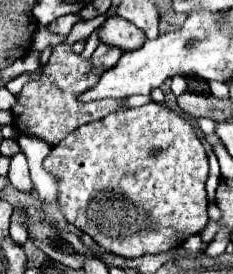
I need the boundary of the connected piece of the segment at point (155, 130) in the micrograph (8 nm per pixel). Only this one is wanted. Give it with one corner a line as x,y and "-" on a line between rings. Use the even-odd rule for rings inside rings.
165,104
127,108
103,120
81,126
61,144
53,146
43,166
59,178
59,206
69,220
99,246
125,258
161,254
179,248
189,236
199,234
207,224
205,180
209,162
193,126

